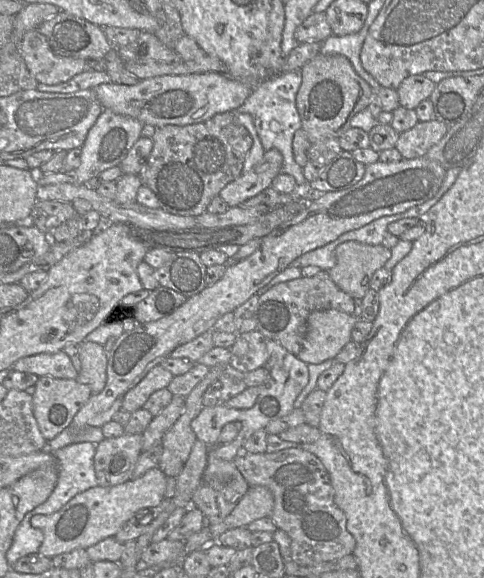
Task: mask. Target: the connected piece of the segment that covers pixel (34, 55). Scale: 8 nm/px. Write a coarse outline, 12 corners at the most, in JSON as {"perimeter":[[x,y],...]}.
{"perimeter":[[38,29],[20,54],[41,84],[68,81],[103,61],[56,55]]}

